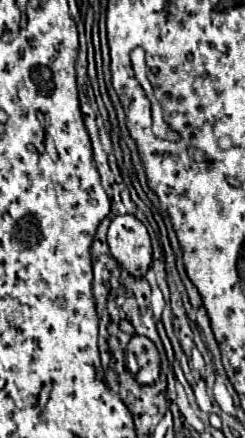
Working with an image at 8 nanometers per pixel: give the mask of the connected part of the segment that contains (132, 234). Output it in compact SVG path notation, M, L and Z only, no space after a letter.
M117 215L107 231L107 243L111 249L111 255L117 259L117 263L135 279L143 279L145 273L151 267L151 241L149 241L149 233L145 229L145 225L133 217L133 215Z

